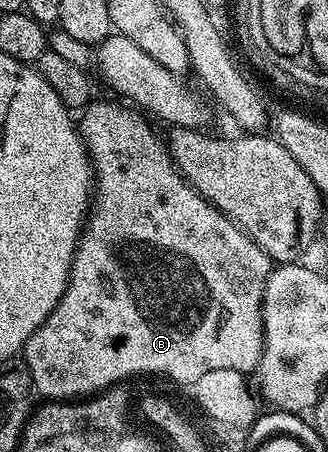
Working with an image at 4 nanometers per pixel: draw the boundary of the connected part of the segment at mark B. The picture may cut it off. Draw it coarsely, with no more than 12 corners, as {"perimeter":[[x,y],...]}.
{"perimeter":[[149,116],[78,119],[94,194],[24,342],[48,401],[252,373],[272,259]]}

